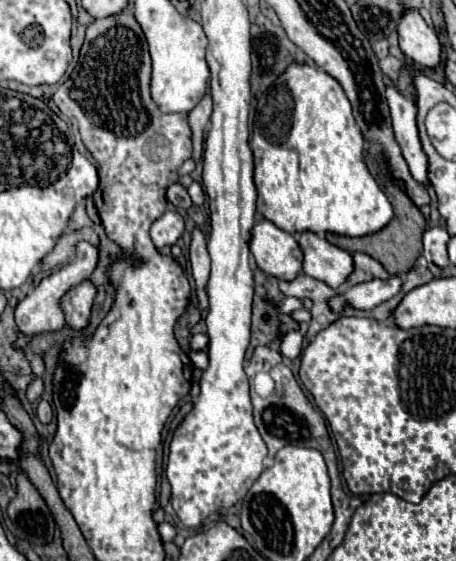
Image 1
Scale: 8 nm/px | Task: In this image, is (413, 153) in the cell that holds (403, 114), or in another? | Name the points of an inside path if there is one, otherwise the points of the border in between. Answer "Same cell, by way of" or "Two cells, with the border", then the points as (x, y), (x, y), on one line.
Same cell, by way of (410, 133)

